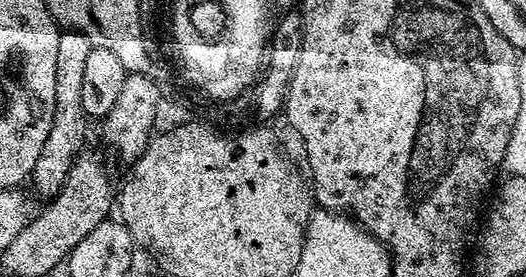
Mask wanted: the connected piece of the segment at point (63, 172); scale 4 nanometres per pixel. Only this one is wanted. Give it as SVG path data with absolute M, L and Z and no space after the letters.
M63 30L59 33L57 42L57 94L55 95L55 105L53 106L53 126L49 126L49 138L45 138L45 146L41 146L41 154L37 157L37 166L33 166L29 177L29 184L35 187L35 192L44 198L55 197L61 190L69 177L70 168L75 165L75 160L84 152L87 143L87 124L89 117L81 106L81 85L85 75L85 65L87 65L89 54L91 53L91 43L80 32Z

